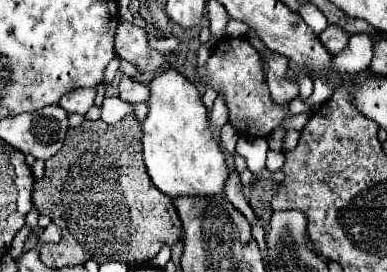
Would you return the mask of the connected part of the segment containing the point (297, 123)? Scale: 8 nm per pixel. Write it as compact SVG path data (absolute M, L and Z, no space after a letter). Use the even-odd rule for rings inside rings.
M303 112L303 114L299 114L299 116L285 116L283 124L285 124L285 128L303 130L303 128L305 128L305 124L309 122L309 118L311 118L311 112Z

